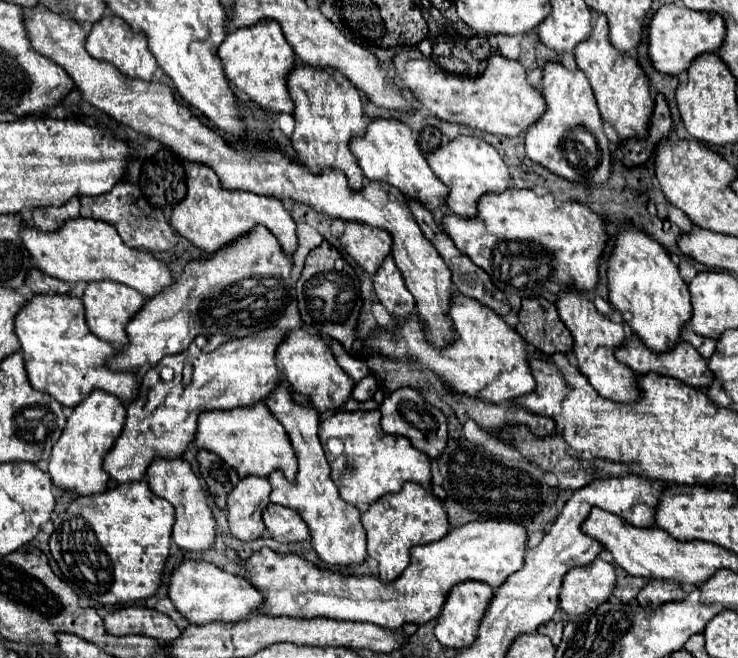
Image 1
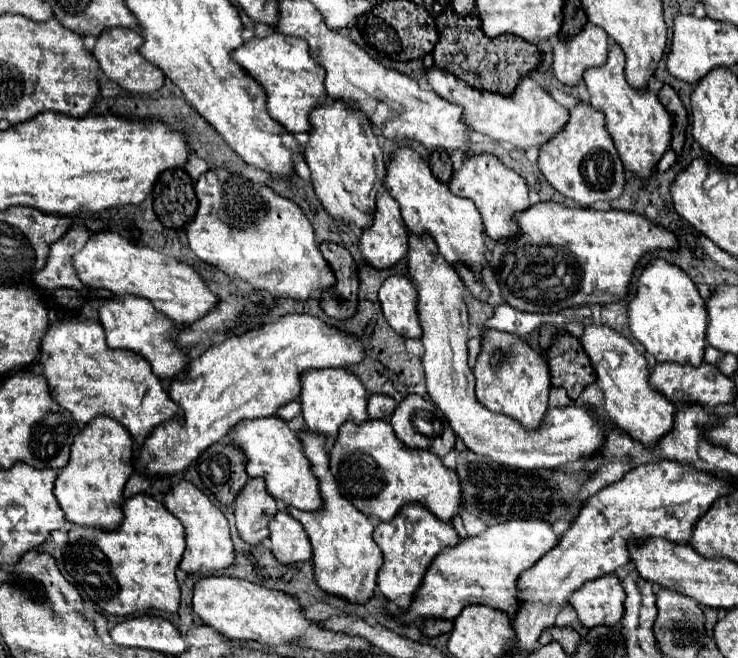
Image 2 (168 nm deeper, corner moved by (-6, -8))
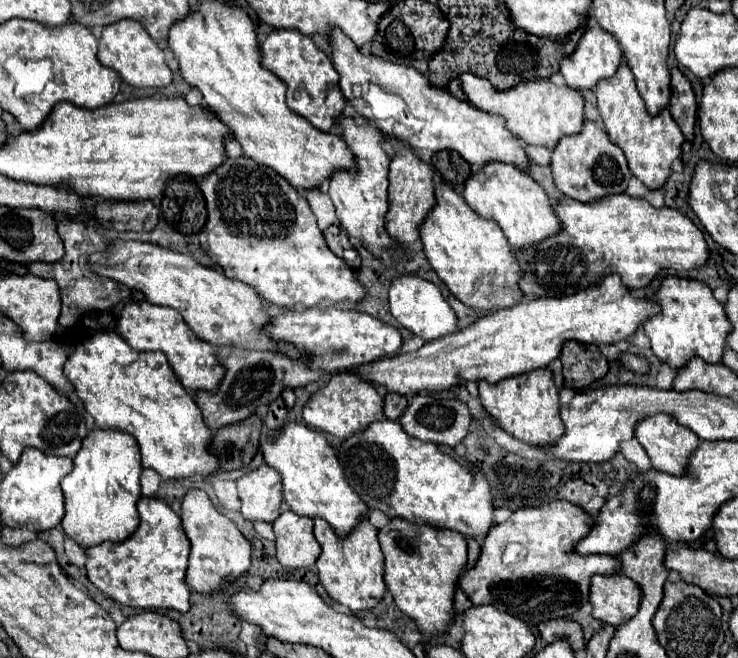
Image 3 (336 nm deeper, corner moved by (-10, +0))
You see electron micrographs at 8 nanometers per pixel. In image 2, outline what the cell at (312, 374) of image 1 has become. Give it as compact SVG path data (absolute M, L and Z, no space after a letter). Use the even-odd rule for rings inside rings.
M320 368L320 370L304 370L300 374L300 396L302 404L302 416L306 420L306 428L328 434L328 436L338 436L338 428L346 422L352 420L356 424L368 420L366 412L366 402L368 402L368 392L362 386L362 382L348 372L346 368Z

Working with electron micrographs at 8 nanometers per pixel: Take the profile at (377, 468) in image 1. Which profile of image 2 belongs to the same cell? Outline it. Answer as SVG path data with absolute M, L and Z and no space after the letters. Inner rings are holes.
M386 420L342 424L330 450L330 470L344 498L348 498L362 514L382 522L392 520L400 506L410 502L424 504L446 522L460 512L462 494L456 472L446 468L438 456L400 444Z

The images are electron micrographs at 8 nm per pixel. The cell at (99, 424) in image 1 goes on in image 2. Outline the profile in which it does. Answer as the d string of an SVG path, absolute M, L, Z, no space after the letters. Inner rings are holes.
M110 416L90 420L72 442L70 462L58 470L54 496L66 518L74 524L98 524L100 528L116 528L122 518L124 484L132 476L134 438L128 430Z

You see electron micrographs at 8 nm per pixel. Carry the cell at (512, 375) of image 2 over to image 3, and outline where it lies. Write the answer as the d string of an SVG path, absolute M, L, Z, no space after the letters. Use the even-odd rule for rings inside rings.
M548 368L532 370L528 374L512 376L508 380L488 384L478 382L480 400L484 410L500 424L504 432L514 436L516 440L534 446L544 448L556 444L564 434L564 422L560 418L560 402L558 402L558 388L554 384L554 374Z

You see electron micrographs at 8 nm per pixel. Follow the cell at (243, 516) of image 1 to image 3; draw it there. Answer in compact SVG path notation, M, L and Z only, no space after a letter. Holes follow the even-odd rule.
M260 466L238 482L238 494L242 500L242 516L246 520L274 522L280 516L282 506L282 476L272 466Z

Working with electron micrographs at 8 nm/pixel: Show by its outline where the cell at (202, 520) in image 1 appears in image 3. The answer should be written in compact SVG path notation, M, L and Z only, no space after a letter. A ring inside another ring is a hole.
M190 490L186 494L186 498L182 502L180 518L182 518L184 532L192 544L186 582L194 592L198 592L202 596L212 596L212 594L220 592L222 588L226 588L226 586L222 586L226 580L232 580L232 578L238 580L240 576L244 576L250 570L250 566L252 566L250 542L242 536L242 532L234 526L234 522L230 518L226 518L212 506L212 502L204 490Z

